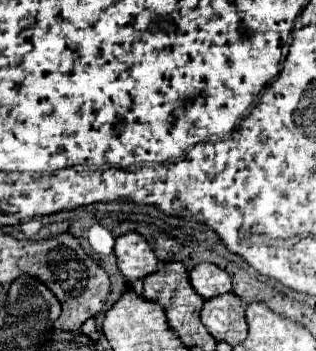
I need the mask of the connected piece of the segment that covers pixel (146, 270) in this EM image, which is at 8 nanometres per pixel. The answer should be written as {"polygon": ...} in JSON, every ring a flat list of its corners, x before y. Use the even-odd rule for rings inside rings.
{"polygon":[[126,233,116,239,114,255,118,259,118,269,128,281,128,285,142,295,140,281,158,271,158,259,150,245,138,233]]}

